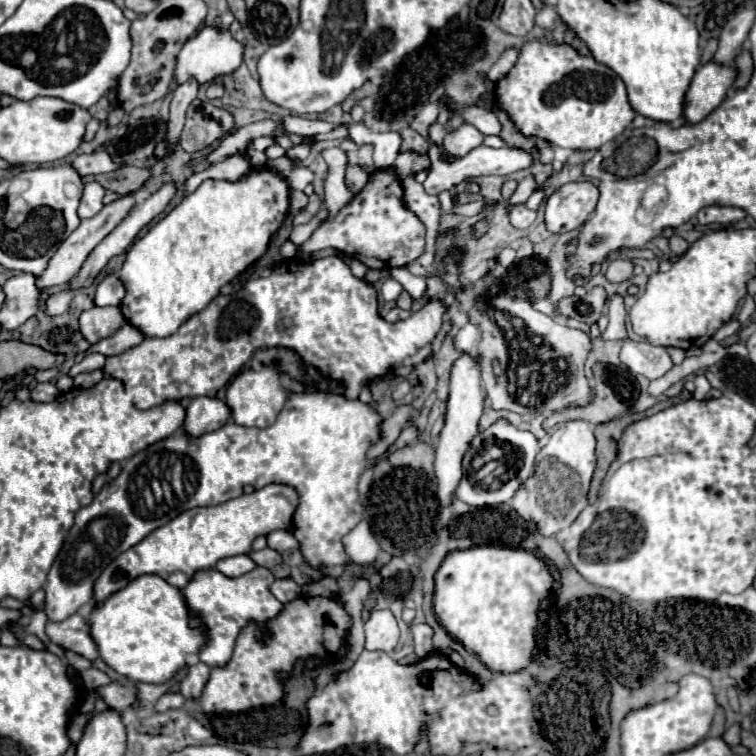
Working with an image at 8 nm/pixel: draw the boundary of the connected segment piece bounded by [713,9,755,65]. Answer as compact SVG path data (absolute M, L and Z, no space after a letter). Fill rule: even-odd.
M743 9L741 13L737 13L721 31L719 37L719 49L713 57L715 63L719 65L729 65L735 57L735 51L739 49L739 45L747 39L749 29L755 21L755 11L753 9Z

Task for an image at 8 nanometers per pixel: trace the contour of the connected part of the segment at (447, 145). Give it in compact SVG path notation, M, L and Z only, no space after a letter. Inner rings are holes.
M467 123L467 125L461 125L457 131L447 133L447 137L443 141L443 149L457 157L465 157L469 151L483 145L483 139L485 139L485 135L477 127Z

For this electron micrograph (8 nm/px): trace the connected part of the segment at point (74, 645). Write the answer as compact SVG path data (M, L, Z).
M79 613L67 617L61 623L49 621L45 627L45 633L55 645L59 645L65 651L73 651L89 661L99 657L97 647L89 635L89 625L87 625L85 617L79 617Z

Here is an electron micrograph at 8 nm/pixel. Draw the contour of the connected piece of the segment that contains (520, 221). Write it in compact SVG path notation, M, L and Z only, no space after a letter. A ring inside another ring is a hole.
M513 209L511 211L511 225L517 229L527 229L529 225L533 225L537 213L531 209Z

